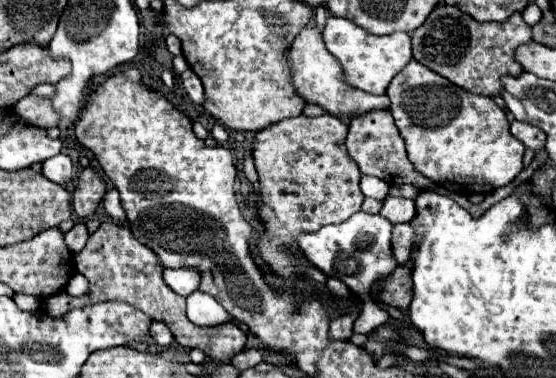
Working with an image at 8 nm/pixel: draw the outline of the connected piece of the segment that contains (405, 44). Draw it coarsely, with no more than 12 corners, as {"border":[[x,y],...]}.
{"border":[[328,16],[348,84],[384,94],[412,60],[408,32],[374,36]]}

